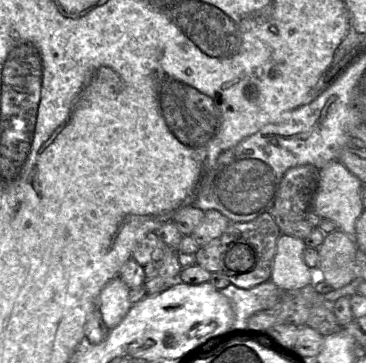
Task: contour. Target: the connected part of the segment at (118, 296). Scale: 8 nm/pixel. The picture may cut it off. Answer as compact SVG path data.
M116 277L109 281L99 295L99 311L107 331L116 327L129 311L130 288Z

